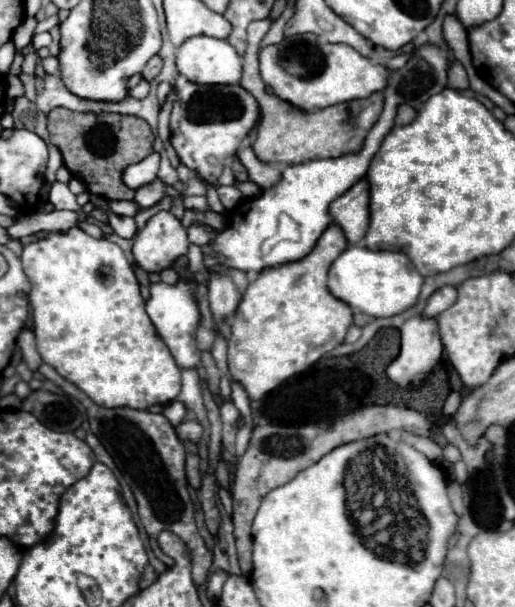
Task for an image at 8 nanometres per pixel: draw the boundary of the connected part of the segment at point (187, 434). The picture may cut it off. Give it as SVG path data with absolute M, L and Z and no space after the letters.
M180 422L176 426L176 432L182 440L190 440L190 442L200 442L202 436L202 426L198 422Z

